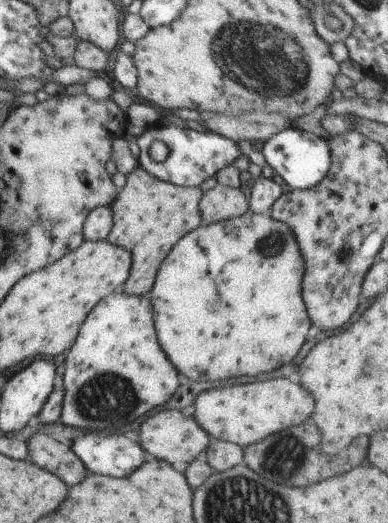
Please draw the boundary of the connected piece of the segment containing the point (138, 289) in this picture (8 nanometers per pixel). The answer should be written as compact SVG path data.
M138 166L127 175L127 184L118 193L117 199L111 206L113 226L109 230L106 241L117 244L121 248L131 250L133 266L129 280L125 284L127 294L147 294L155 282L155 274L175 246L179 238L187 232L195 230L203 221L199 214L199 202L204 196L201 188L181 188L169 182L155 178Z

